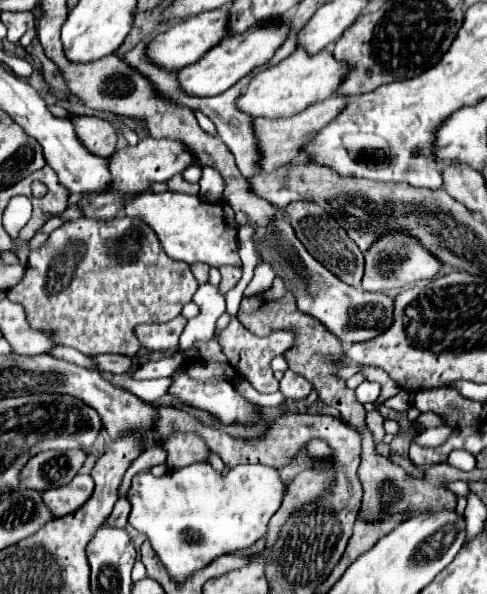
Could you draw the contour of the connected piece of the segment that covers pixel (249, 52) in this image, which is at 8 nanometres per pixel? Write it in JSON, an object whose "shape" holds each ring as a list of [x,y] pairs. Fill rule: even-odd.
{"shape":[[[268,22],[268,24],[262,24],[262,26],[250,28],[250,30],[242,32],[242,34],[228,36],[218,46],[208,50],[198,62],[182,68],[178,72],[178,82],[188,94],[194,94],[194,96],[222,94],[224,90],[234,86],[240,78],[250,74],[254,68],[266,66],[270,62],[270,58],[274,56],[274,52],[286,42],[288,34],[290,34],[290,24]]]}

